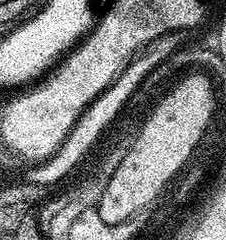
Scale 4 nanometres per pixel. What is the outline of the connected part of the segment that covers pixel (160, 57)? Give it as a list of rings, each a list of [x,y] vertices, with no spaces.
[[[173,32],[157,38],[155,42],[149,43],[144,51],[138,52],[130,60],[128,66],[121,71],[121,75],[113,82],[108,90],[104,91],[99,98],[95,100],[81,114],[79,121],[68,133],[68,137],[61,143],[60,149],[49,160],[40,162],[35,173],[26,175],[26,182],[36,187],[43,187],[61,180],[71,169],[75,168],[77,163],[90,151],[91,147],[98,141],[99,137],[106,131],[107,127],[115,123],[128,103],[134,98],[133,93],[142,83],[143,79],[159,65],[164,66],[174,52],[184,46],[184,36],[180,32]]]

